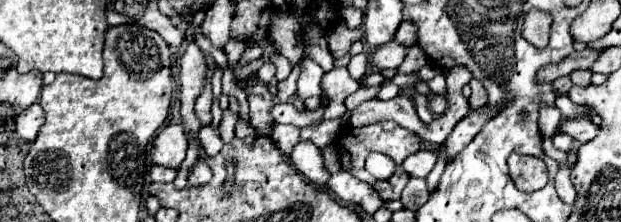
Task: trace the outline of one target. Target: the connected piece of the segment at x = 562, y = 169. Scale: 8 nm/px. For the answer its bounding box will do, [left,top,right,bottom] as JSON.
[555,164,575,204]

